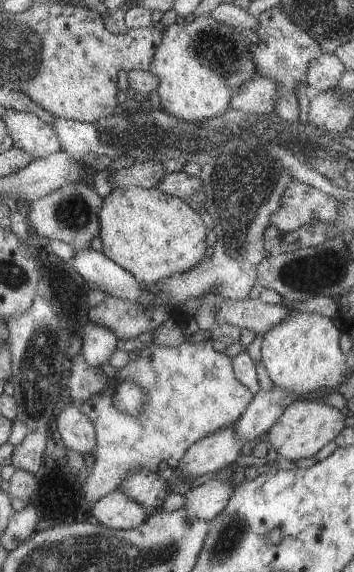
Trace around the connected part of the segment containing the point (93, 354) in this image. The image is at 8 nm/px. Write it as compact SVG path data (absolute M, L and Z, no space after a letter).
M89 321L84 327L80 354L86 364L94 368L100 367L117 349L117 340L110 329Z

